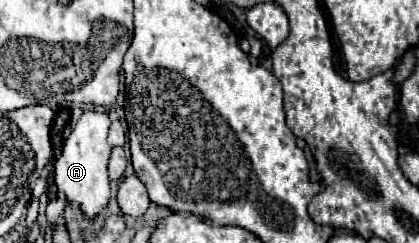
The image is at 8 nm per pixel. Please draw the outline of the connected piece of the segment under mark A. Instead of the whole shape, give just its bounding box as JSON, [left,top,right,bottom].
[54,112,110,220]

